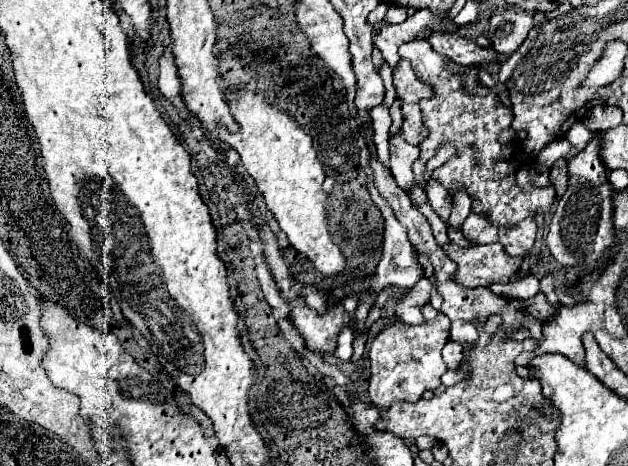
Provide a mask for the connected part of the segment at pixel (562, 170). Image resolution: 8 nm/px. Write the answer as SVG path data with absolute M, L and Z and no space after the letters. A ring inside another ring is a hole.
M557 160L551 168L549 168L549 180L557 192L557 196L561 196L567 188L567 168L561 160Z

